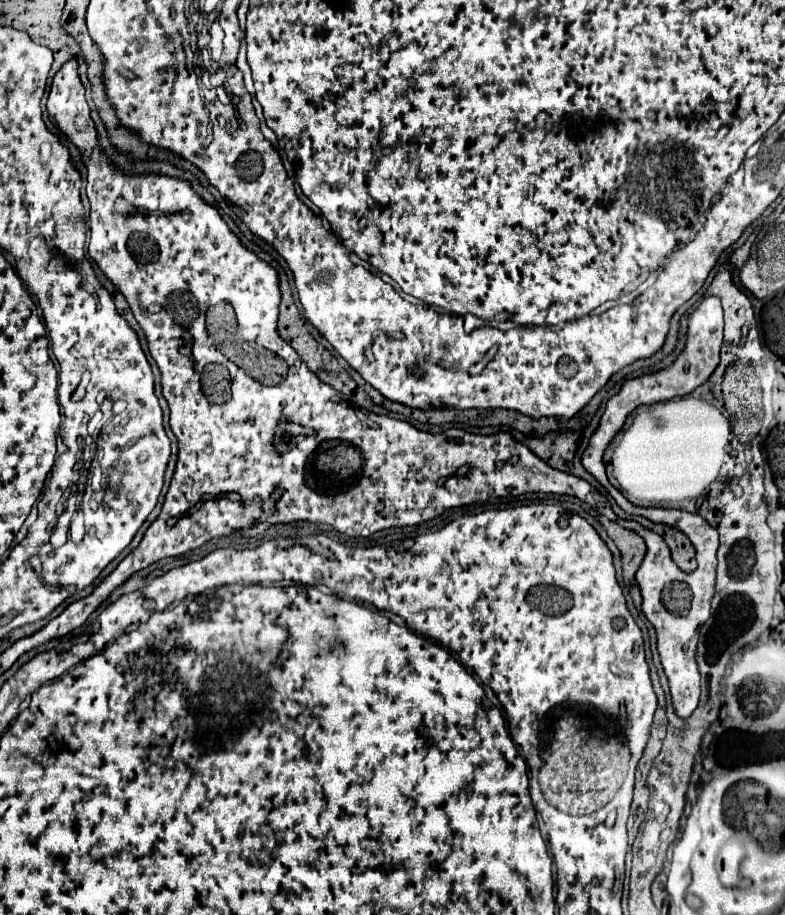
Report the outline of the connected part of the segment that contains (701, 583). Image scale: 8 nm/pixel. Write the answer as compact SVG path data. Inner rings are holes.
M638 529L638 535L646 541L648 553L636 573L636 581L642 591L642 611L646 619L654 625L658 633L658 653L664 667L664 673L670 681L672 703L676 715L686 719L696 707L700 699L700 673L696 665L696 643L700 625L710 617L710 601L714 597L714 571L716 571L716 557L714 563L700 567L692 573L680 571L670 557L670 549L666 547L664 539L650 529Z

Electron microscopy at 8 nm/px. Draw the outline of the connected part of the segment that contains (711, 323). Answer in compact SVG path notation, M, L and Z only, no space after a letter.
M706 297L700 307L692 313L690 317L690 325L688 325L688 341L686 341L686 349L684 353L678 355L678 359L674 361L672 367L658 371L658 373L648 373L636 379L630 379L624 383L624 387L620 389L618 395L614 395L608 405L606 411L600 419L600 427L596 429L591 436L588 444L588 449L582 455L582 463L586 467L588 473L594 475L594 479L598 483L602 483L606 487L606 491L612 495L612 499L626 511L632 515L642 515L654 523L662 523L662 525L670 525L680 529L680 509L662 509L662 507L638 507L632 505L616 487L610 485L606 471L604 471L604 463L602 463L602 453L605 452L607 446L622 429L626 417L638 407L638 405L650 405L650 403L658 403L658 401L668 401L674 397L682 397L692 393L696 387L700 387L702 383L708 381L708 377L714 373L714 369L718 367L718 357L720 357L720 345L722 345L722 329L724 329L724 319L722 319L722 305L718 301L718 297Z

